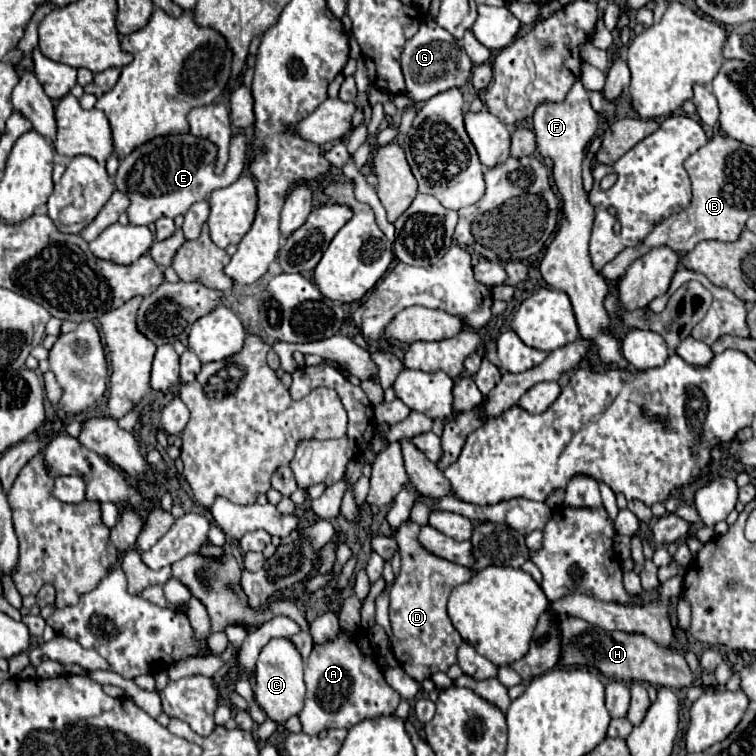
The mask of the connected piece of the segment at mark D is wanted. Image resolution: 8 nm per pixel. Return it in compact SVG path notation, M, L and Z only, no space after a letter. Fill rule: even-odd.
M410 520L404 522L396 532L402 566L390 588L390 624L394 632L392 648L398 664L414 680L422 682L436 672L446 672L452 664L458 662L456 652L462 638L446 614L446 602L456 586L470 580L472 572L428 552L418 542L418 532L420 526Z

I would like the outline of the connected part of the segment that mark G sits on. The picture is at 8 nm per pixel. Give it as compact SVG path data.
M426 18L420 24L420 30L404 44L400 66L406 78L406 96L414 102L426 102L448 88L462 88L472 74L472 62L468 54L456 44L456 38L442 30L432 18Z

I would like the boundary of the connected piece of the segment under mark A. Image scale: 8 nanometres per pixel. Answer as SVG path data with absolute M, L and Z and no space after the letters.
M344 632L326 644L314 644L306 662L304 682L306 702L298 718L306 734L320 734L330 728L352 728L368 718L390 716L400 702L400 694L386 682L374 654L364 654L358 636L346 636Z

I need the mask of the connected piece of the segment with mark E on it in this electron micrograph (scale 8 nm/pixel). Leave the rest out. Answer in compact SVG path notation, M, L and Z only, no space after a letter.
M190 132L156 136L146 144L134 148L128 156L120 160L118 172L114 176L114 186L118 192L124 192L130 198L130 206L126 210L130 224L146 226L162 216L176 218L178 214L186 214L194 202L208 198L218 188L230 186L246 168L248 154L250 140L246 138L246 134L232 136L226 168L222 174L216 174L214 168L218 148L210 140L198 138Z

